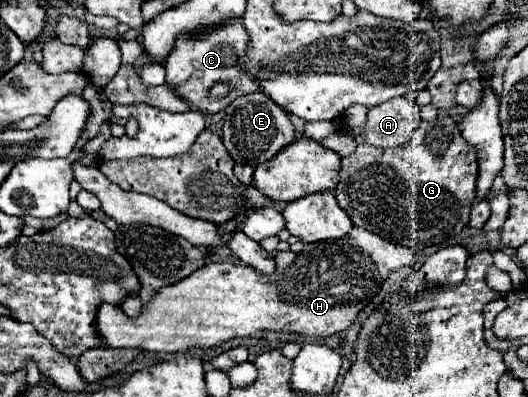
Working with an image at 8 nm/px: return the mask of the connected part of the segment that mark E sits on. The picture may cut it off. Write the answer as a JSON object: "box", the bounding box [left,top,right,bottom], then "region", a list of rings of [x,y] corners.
{"box":[221,91,295,169],"region":[[[257,91],[257,93],[243,95],[231,101],[231,105],[227,105],[221,141],[235,163],[251,165],[255,169],[263,161],[275,157],[283,147],[291,145],[295,141],[295,131],[287,113],[279,105],[275,105],[265,93]]]}

